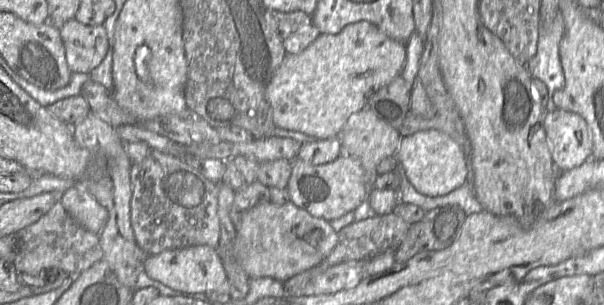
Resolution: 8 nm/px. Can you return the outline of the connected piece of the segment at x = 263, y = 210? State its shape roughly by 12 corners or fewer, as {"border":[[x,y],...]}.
{"border":[[292,201],[254,206],[234,255],[282,283],[319,265],[338,233]]}

